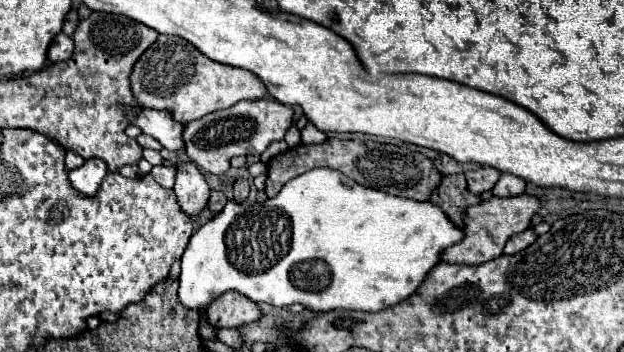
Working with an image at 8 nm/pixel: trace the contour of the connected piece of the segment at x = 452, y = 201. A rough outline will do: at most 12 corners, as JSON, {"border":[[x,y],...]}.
{"border":[[464,174],[444,176],[430,202],[440,206],[458,228],[464,214],[480,204]]}

